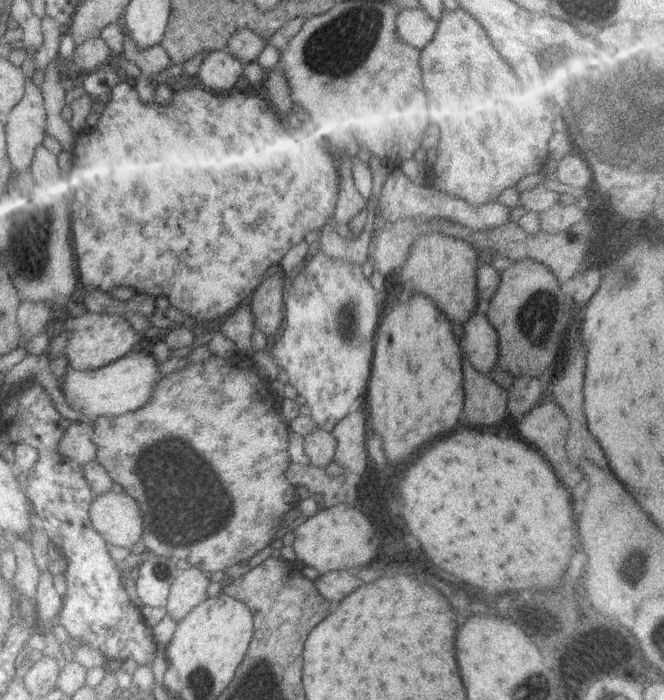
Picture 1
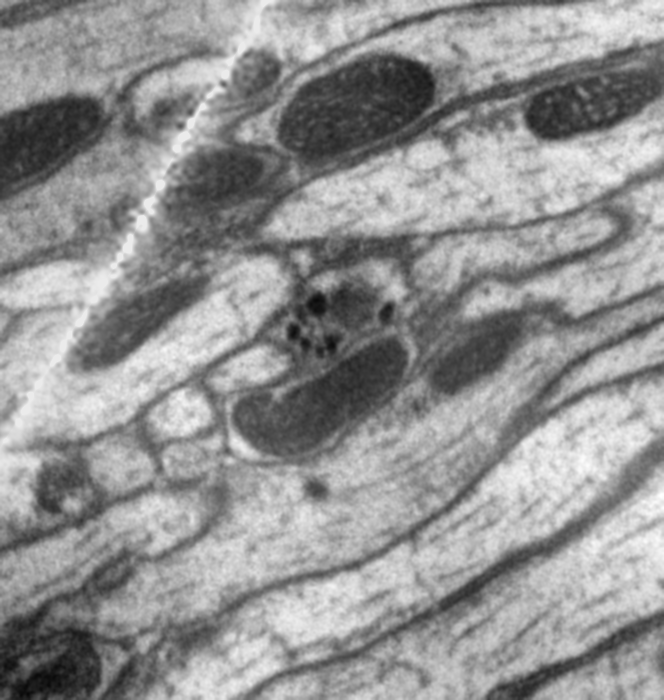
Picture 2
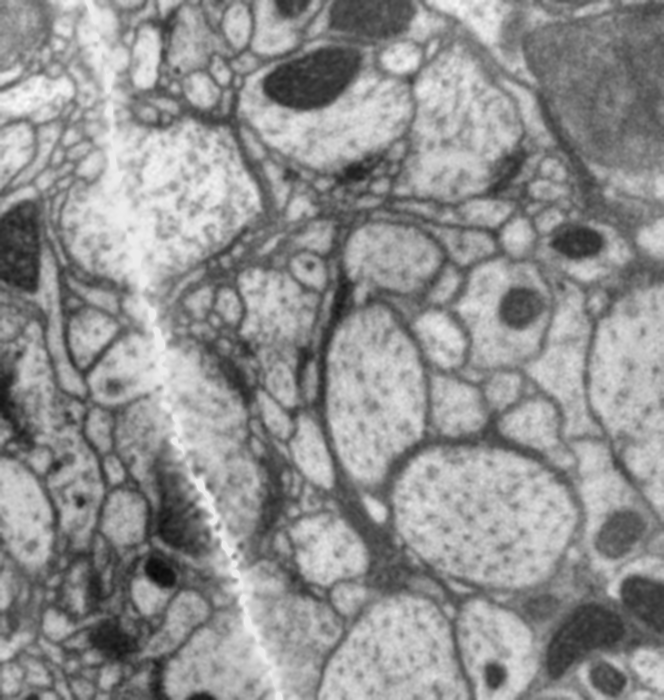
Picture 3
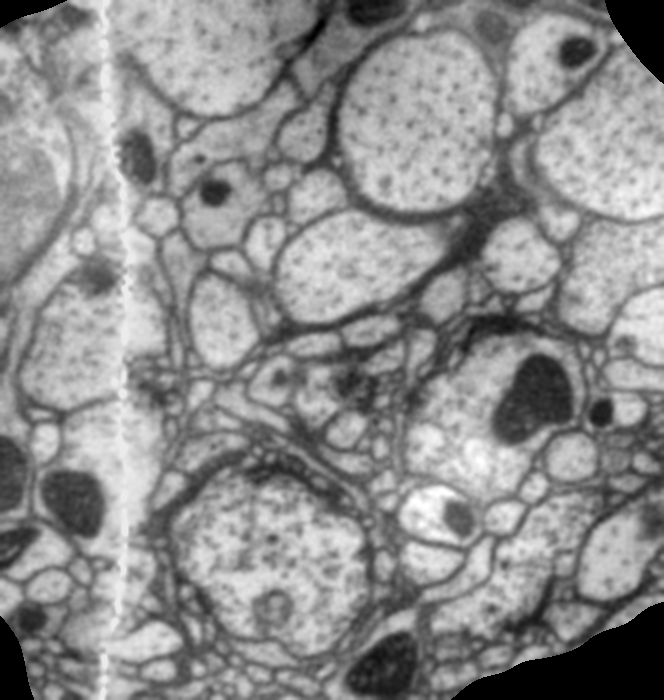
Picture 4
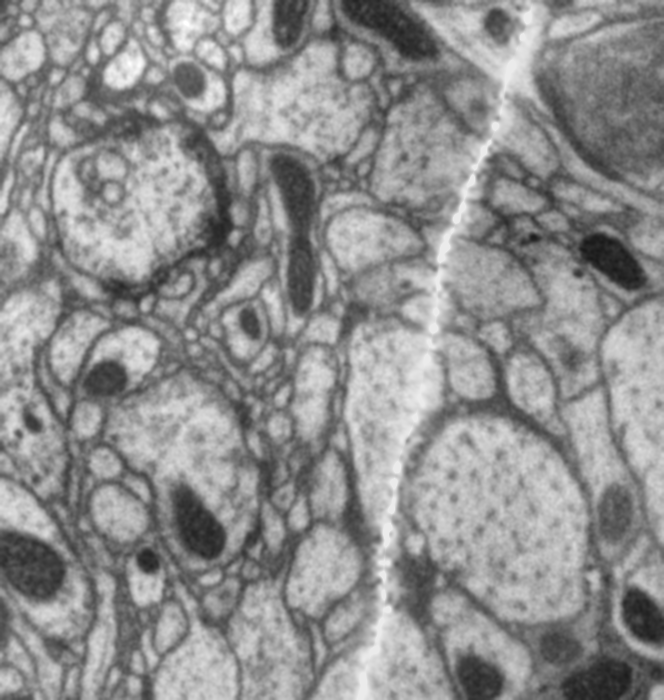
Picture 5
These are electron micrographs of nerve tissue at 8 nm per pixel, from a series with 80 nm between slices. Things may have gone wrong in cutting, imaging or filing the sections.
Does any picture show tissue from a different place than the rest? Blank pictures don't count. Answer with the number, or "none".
2

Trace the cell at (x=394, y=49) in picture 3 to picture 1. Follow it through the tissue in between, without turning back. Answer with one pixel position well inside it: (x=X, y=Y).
(x=416, y=25)

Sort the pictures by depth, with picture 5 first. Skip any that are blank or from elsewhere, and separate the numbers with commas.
5, 4, 3, 1

